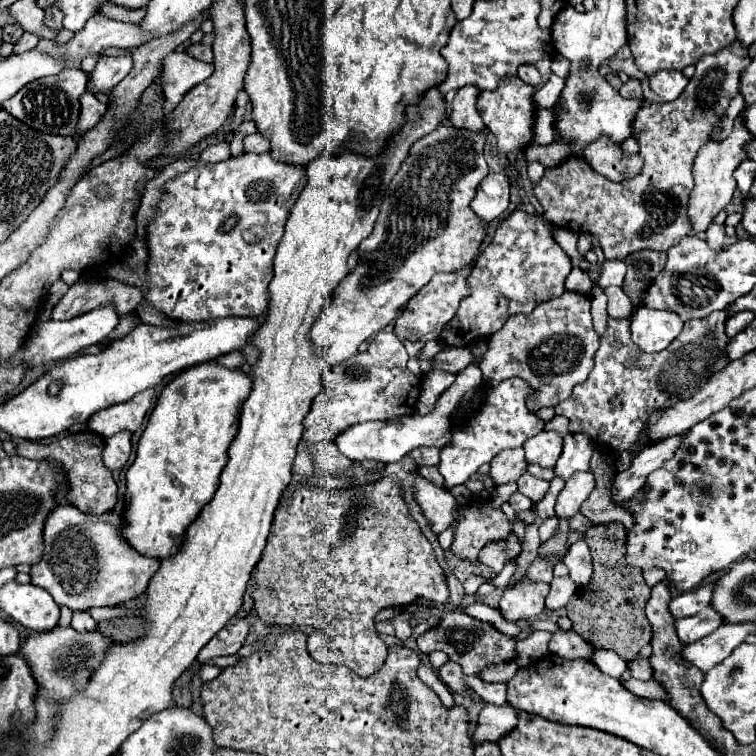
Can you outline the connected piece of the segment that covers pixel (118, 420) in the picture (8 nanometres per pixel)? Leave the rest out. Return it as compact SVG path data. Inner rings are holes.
M144 390L138 396L130 398L128 402L114 404L110 408L96 412L88 420L88 430L96 432L104 438L110 438L110 436L114 436L116 432L122 432L122 430L130 430L130 432L138 430L144 422L146 412L150 410L152 396L154 396L154 390Z

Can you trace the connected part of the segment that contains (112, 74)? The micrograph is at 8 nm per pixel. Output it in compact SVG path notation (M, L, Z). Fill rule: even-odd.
M126 52L124 56L100 56L96 62L96 68L90 74L92 90L96 92L108 92L112 90L126 74L132 70L132 56Z

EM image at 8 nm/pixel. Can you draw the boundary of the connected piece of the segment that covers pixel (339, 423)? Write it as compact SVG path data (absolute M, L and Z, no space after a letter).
M378 332L366 352L348 358L322 376L322 390L314 396L312 408L304 418L304 436L308 444L334 440L346 428L368 422L388 420L414 412L420 392L420 378L408 370L408 352L394 332Z

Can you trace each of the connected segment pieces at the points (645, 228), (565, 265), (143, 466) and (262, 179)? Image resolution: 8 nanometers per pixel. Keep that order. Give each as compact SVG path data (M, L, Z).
M736 40L718 54L702 56L686 92L676 102L642 102L632 124L632 136L638 140L644 160L638 176L620 184L606 182L582 158L566 158L556 168L546 170L542 180L534 184L544 216L556 226L596 236L606 260L624 260L636 250L668 250L678 244L682 236L690 234L688 200L694 188L694 158L720 126L730 100L738 94L740 76L748 64L748 50Z
M514 210L498 224L492 242L476 260L468 276L470 296L462 300L454 320L442 330L442 340L448 346L468 346L482 336L492 336L510 316L530 314L540 302L562 296L566 292L564 280L570 270L570 256L556 244L544 218Z
M204 362L200 366L192 366L178 374L160 394L146 430L140 436L140 446L136 450L136 460L126 472L128 486L128 510L124 514L126 526L124 536L144 556L152 556L164 560L176 552L176 548L184 540L184 532L190 522L196 520L200 510L212 500L220 472L228 462L228 448L238 434L238 418L240 408L250 396L252 376L242 370L224 368L218 362Z
M242 152L240 156L216 164L196 164L188 172L168 180L158 202L158 212L146 234L146 244L150 246L150 260L146 264L148 304L178 322L264 314L268 310L268 286L272 280L276 244L284 234L288 210L294 204L292 198L304 178L304 166L278 162L268 152Z

